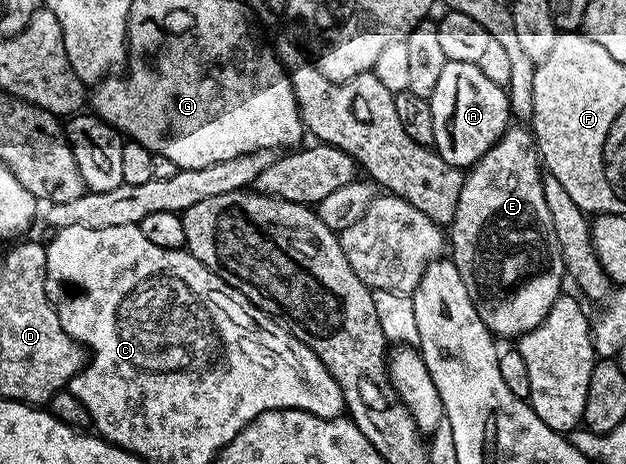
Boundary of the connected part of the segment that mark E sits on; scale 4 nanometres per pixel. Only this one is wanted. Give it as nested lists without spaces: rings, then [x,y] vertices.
[[[510,126],[502,134],[500,141],[490,150],[486,150],[486,154],[480,159],[480,163],[472,165],[464,177],[462,194],[458,194],[458,210],[450,225],[450,259],[456,265],[458,274],[462,274],[462,282],[466,282],[466,290],[474,302],[474,310],[478,310],[478,318],[482,318],[482,322],[496,338],[501,338],[500,336],[519,338],[525,336],[530,330],[534,330],[534,326],[538,326],[544,321],[546,314],[550,314],[550,306],[554,306],[556,299],[561,296],[563,288],[560,287],[563,286],[564,280],[566,284],[564,255],[558,246],[558,234],[554,234],[554,218],[550,218],[550,210],[546,206],[546,194],[542,190],[543,181],[542,161],[536,151],[536,137],[527,127]]]

